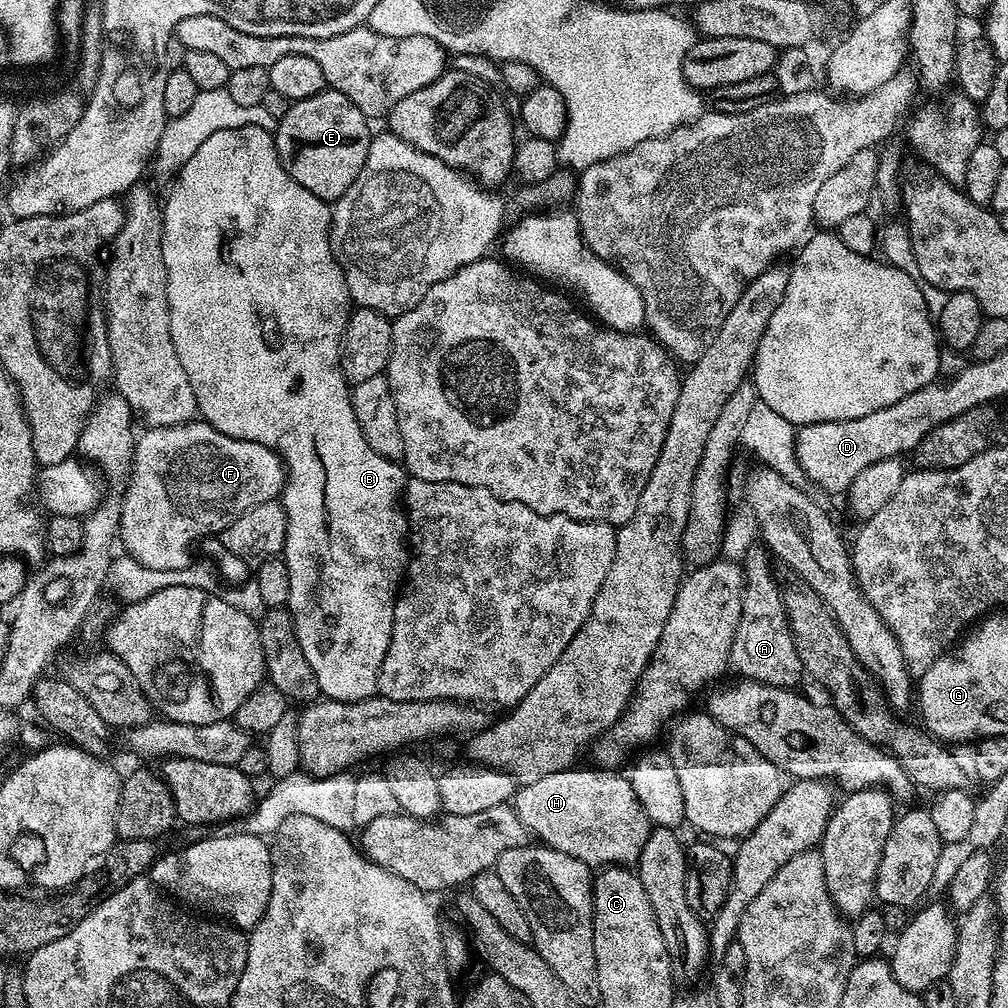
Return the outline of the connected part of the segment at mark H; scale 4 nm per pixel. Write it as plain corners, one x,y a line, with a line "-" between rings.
573,766
558,774
546,774
546,778
538,778
538,782
521,784
517,787
516,795
512,797
510,803
518,814
522,826
526,826
529,833
545,848
570,854
570,858
578,858
590,866
635,865
642,854
642,846
646,844
650,821
638,802
627,775
599,766
580,767

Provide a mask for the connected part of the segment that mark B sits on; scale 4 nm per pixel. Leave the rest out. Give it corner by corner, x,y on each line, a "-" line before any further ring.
257,125
218,130
212,134
195,151
194,156
181,166
166,193
168,201
162,204
160,245
168,275
170,338
174,338
174,350
178,350
178,362
182,362
186,378
190,378
199,415
204,423
214,426
214,430
235,440
258,442
273,448
283,460
286,469
282,493
282,503
286,510
286,542
282,559
286,570
290,570
290,598
286,607
296,627
298,646
302,646
302,654
306,654
306,662
310,662
314,669
321,693
327,699
349,702
369,700
378,692
378,674
386,658
394,626
396,597
410,559
408,517
402,503
406,472
397,461
387,460
372,449
362,434
362,426
358,426
358,418
354,418
352,389
340,361
340,347
344,341
348,313
353,311
354,305
348,297
343,267
332,252
332,208
329,201
310,194
306,186
298,186
298,182
290,178
276,153
273,133
259,129

